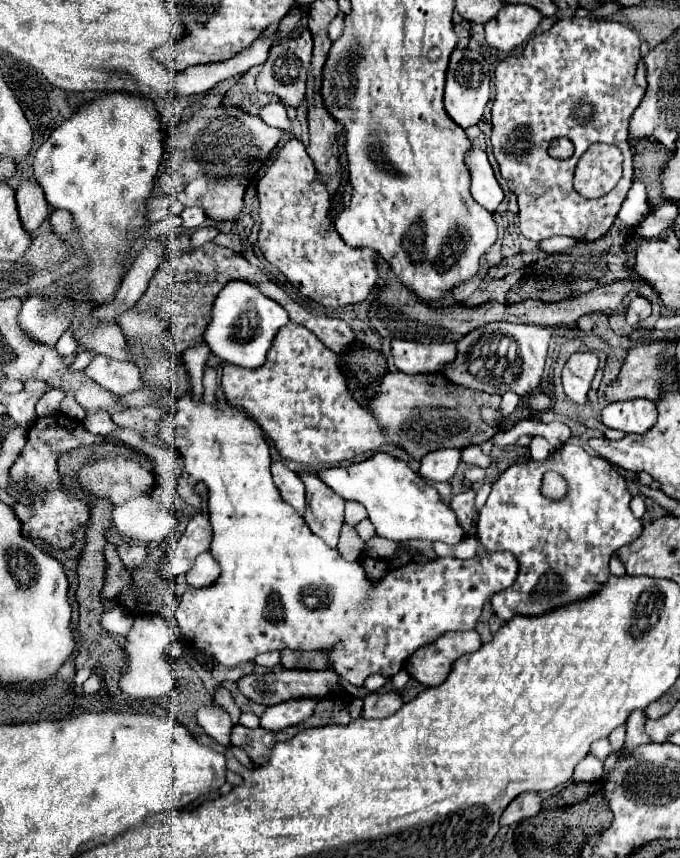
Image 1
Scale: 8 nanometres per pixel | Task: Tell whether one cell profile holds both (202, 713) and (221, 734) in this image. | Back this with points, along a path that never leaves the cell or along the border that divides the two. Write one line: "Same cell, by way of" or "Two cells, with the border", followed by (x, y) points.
Same cell, by way of (210, 725)

